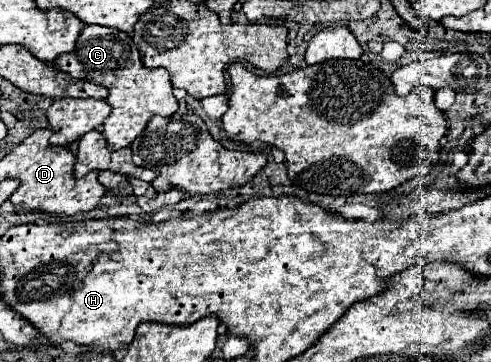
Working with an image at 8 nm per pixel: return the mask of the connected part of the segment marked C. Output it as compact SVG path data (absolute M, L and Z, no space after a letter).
M84 26L82 36L72 52L58 56L54 62L58 70L68 72L74 78L90 80L94 84L102 84L110 90L108 104L112 106L112 114L104 120L104 138L110 150L126 148L140 136L150 122L152 116L172 116L178 106L174 98L174 86L170 84L170 74L164 68L146 68L140 62L140 50L134 44L132 36L108 28L108 26Z

